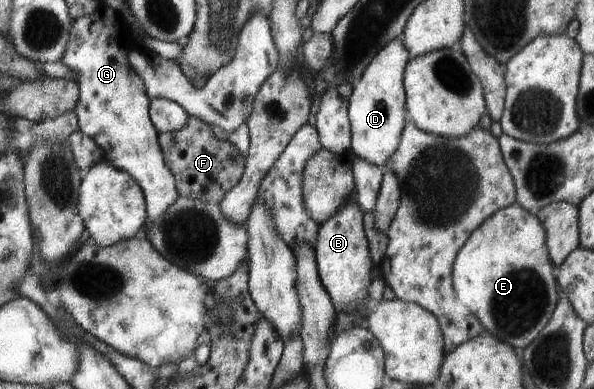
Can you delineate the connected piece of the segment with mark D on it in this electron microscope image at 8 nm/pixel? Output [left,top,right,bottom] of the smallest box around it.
[348,36,410,168]

